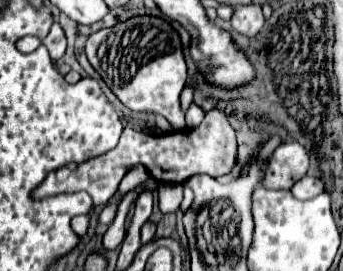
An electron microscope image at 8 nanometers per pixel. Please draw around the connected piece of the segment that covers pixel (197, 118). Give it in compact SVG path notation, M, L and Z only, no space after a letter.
M193 103L187 111L187 127L197 127L205 117L205 111L199 111L199 107Z

